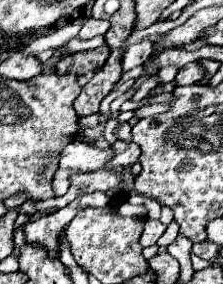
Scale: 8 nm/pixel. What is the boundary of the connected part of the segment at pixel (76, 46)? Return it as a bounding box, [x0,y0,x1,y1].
[64,36,105,54]

